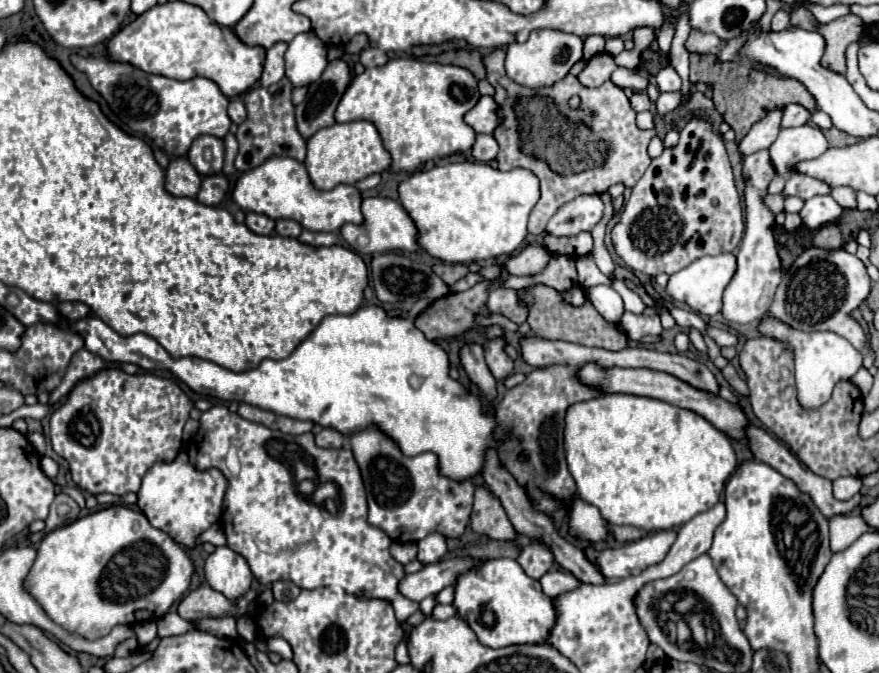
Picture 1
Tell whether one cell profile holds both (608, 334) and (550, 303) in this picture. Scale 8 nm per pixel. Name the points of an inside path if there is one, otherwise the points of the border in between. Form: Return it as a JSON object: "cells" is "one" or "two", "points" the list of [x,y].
{"cells":"one","points":[[599,328]]}

